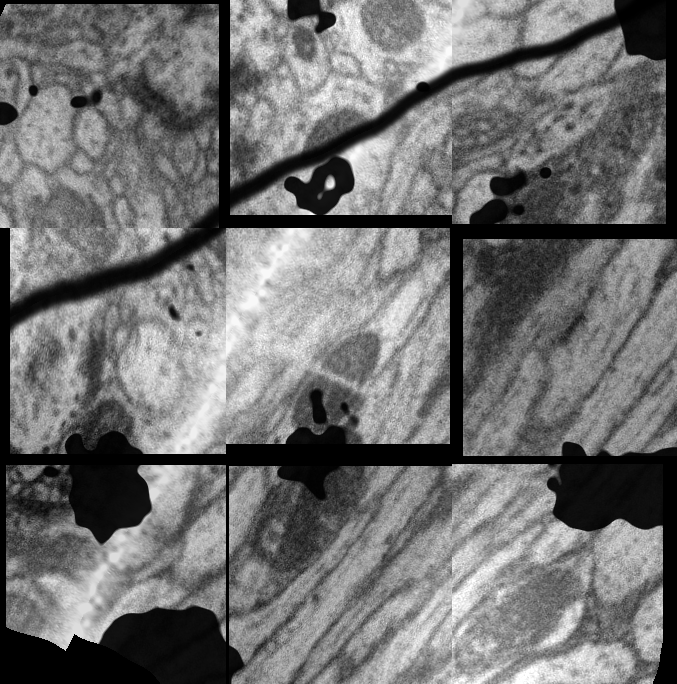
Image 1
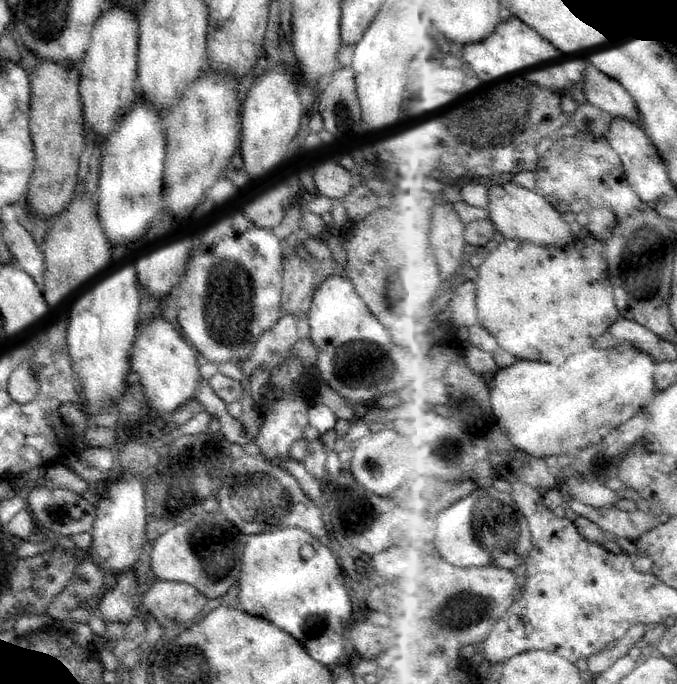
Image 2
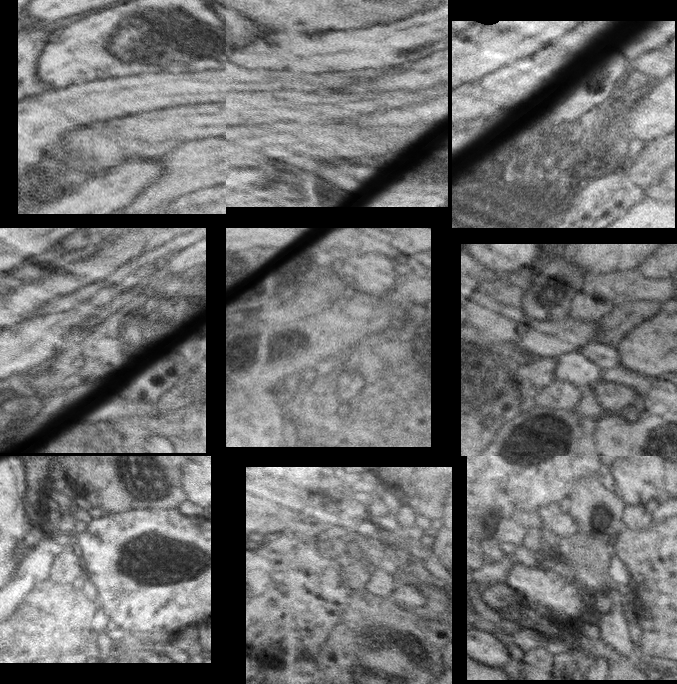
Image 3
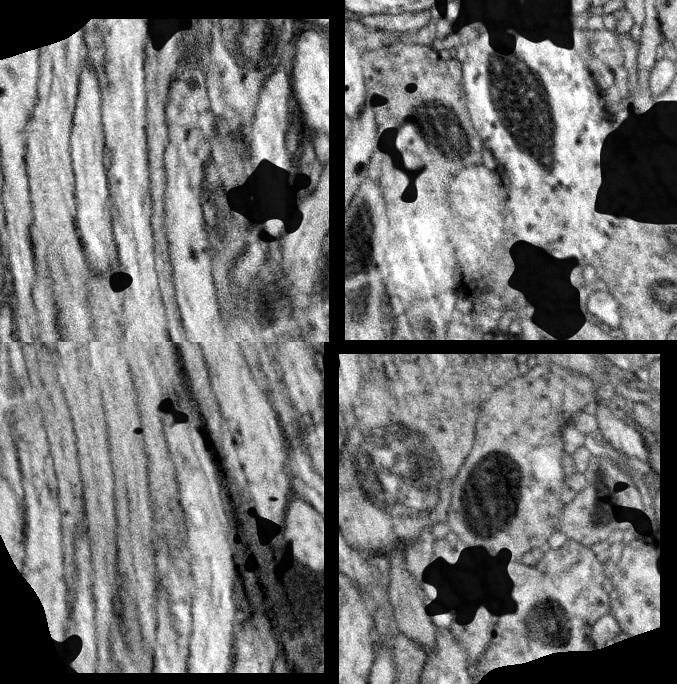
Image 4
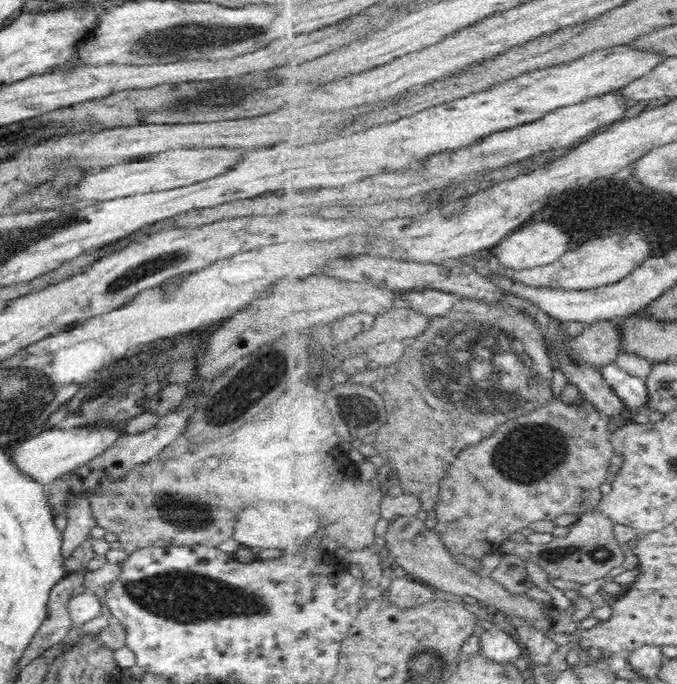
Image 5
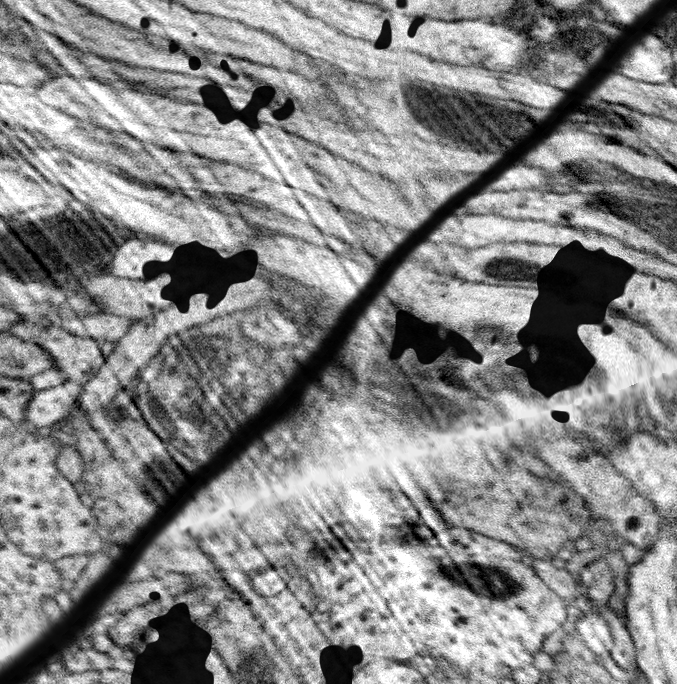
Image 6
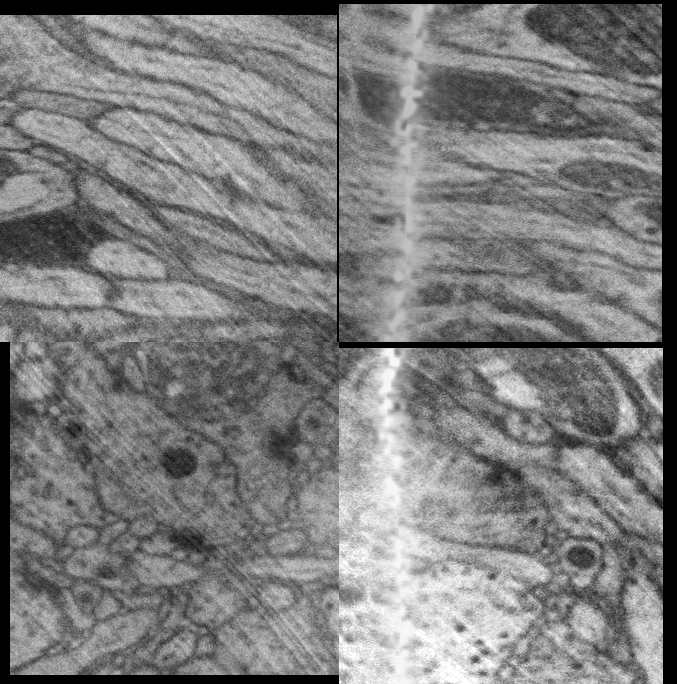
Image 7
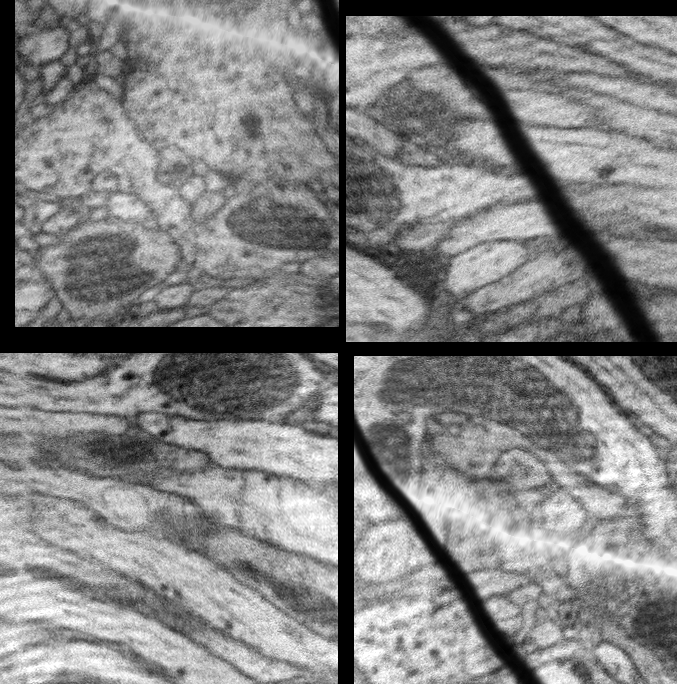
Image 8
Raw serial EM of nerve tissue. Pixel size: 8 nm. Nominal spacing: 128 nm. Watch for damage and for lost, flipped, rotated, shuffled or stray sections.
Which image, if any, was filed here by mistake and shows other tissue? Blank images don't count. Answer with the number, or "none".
2

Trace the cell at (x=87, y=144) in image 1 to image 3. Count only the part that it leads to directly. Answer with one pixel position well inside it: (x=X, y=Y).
(x=483, y=648)

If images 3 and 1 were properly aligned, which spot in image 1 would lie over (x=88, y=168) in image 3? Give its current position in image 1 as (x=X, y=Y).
(x=370, y=659)

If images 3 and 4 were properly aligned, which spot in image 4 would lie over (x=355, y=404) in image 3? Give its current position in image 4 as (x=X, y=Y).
(x=409, y=370)

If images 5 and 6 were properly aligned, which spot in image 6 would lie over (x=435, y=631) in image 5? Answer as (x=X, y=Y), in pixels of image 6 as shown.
(x=249, y=622)

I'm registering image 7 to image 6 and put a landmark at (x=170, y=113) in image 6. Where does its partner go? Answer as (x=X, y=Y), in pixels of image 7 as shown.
(x=162, y=128)

